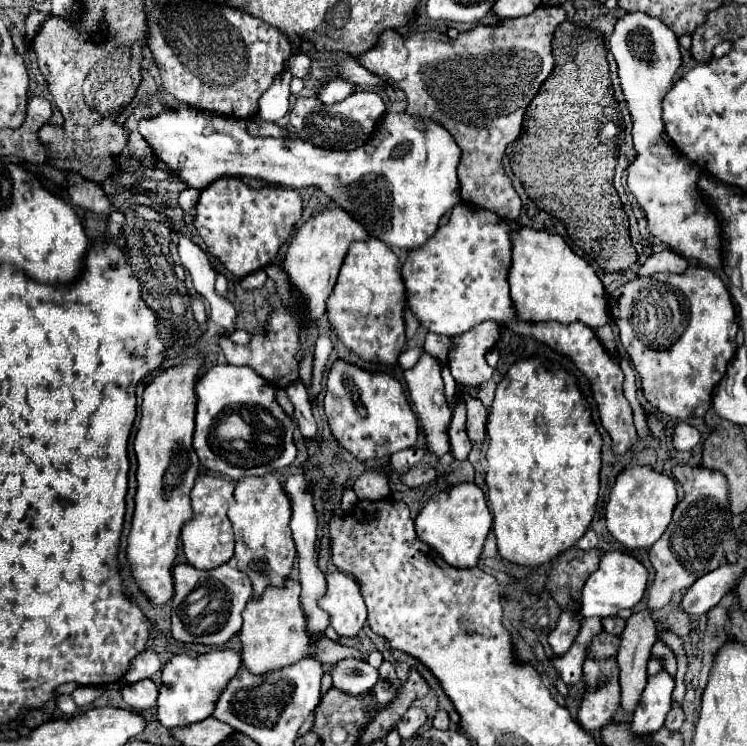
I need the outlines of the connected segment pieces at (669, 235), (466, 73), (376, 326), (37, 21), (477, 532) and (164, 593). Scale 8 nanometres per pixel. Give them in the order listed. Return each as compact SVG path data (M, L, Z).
M627 13L615 23L611 53L617 61L619 83L633 121L635 157L627 167L627 189L635 197L637 207L645 213L651 235L659 237L677 253L719 269L723 247L721 223L697 189L701 171L697 171L683 153L673 149L661 119L661 101L673 87L673 77L681 65L677 37L665 23L645 13Z
M539 5L527 17L501 21L499 25L477 25L455 39L437 31L403 39L387 29L377 47L359 57L359 63L383 79L405 81L407 109L415 115L433 117L433 121L453 133L463 151L459 163L463 201L515 221L521 211L521 199L505 175L501 159L507 145L521 133L527 105L555 67L551 41L555 27L565 19L567 11L563 7Z
M355 241L345 255L337 285L327 299L327 319L333 335L363 361L393 367L403 351L405 285L399 267L399 257L383 241Z
M31 11L31 13L25 17L25 35L29 37L29 41L35 39L37 31L39 31L39 27L41 27L41 23L43 23L45 19L49 19L49 13L45 13L45 11Z
M459 483L447 491L429 497L429 501L415 517L415 531L419 539L437 549L437 553L449 565L459 569L469 569L477 565L485 537L491 531L491 511L487 507L485 493L475 483Z
M197 355L195 359L189 359L185 363L173 365L165 371L161 371L143 391L143 403L141 403L141 425L135 435L135 453L137 453L137 495L135 495L135 513L133 513L133 525L129 533L129 547L127 547L127 559L131 563L133 577L137 579L141 591L149 597L153 605L163 605L173 597L173 577L171 577L171 565L177 557L177 539L181 533L181 527L191 517L191 501L189 491L193 489L197 471L199 471L199 459L193 451L193 429L195 429L195 381L197 373L203 365L205 355Z

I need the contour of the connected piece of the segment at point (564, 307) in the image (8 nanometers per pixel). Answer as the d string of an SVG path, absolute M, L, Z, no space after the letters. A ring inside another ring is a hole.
M523 227L513 235L513 261L509 269L511 299L521 321L581 321L591 329L611 323L607 293L595 269L573 253L561 235Z

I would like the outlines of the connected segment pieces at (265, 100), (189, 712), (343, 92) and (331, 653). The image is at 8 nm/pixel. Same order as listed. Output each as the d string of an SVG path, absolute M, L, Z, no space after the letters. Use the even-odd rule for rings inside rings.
M285 71L269 91L259 99L259 117L269 123L277 123L289 111L289 81L291 75Z
M219 649L197 657L191 657L187 653L173 655L161 671L161 685L157 699L159 707L157 717L161 725L165 725L167 729L175 729L207 719L213 713L215 699L219 697L221 689L225 689L225 685L237 673L239 667L241 667L241 653L233 649Z
M333 79L333 81L325 83L323 89L319 91L319 101L321 101L323 105L333 105L333 103L343 101L343 99L349 97L351 93L353 93L353 87L351 87L347 81Z
M321 637L321 657L317 657L317 661L321 661L323 665L335 665L337 661L345 659L345 657L363 657L355 647L345 647L345 645L339 645L335 641L331 641L329 637Z

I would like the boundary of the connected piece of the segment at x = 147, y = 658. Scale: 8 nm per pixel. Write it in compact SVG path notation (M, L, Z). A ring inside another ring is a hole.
M143 651L139 653L133 661L131 661L131 669L125 675L127 683L137 683L141 679L149 679L153 677L157 671L161 670L161 662L157 653L153 651Z

